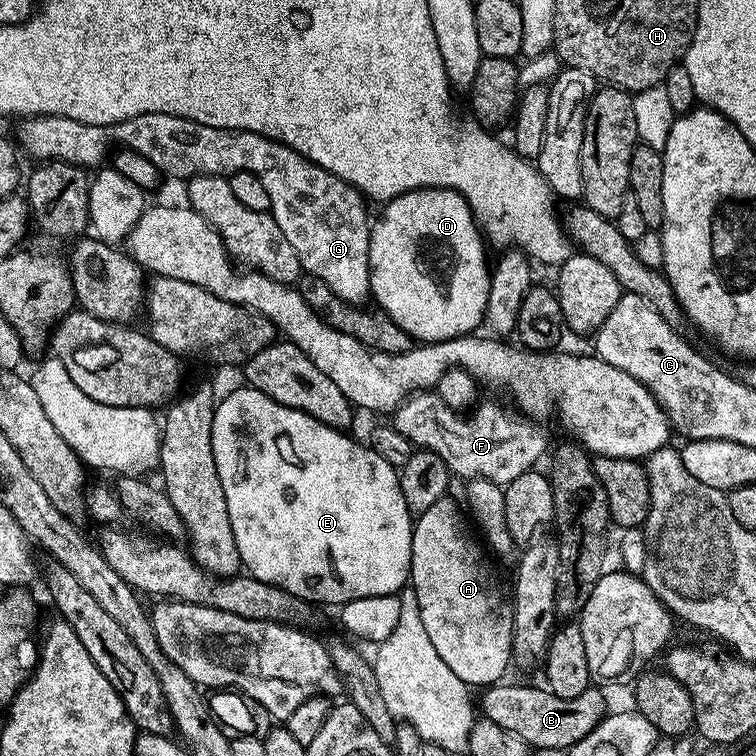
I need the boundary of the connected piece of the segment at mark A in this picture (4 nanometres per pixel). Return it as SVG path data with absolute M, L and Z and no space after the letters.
M451 498L434 502L430 510L419 513L412 525L412 571L410 591L418 598L418 610L426 628L431 645L438 650L454 674L469 686L491 686L501 679L500 676L510 668L512 658L512 610L509 601L500 593L496 572L488 561L489 553L470 527L465 509L460 508Z

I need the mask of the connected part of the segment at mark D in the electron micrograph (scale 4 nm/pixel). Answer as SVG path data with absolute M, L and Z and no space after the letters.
M409 188L401 196L393 196L387 201L384 213L380 217L375 217L374 223L370 228L370 250L368 251L368 269L370 270L370 286L372 287L370 296L378 305L380 311L385 312L406 334L410 334L413 341L425 344L437 344L450 338L466 336L477 331L479 324L485 323L484 311L486 302L490 294L490 282L492 274L490 271L490 260L484 253L485 237L482 235L481 225L478 223L477 213L468 204L468 198L461 192L455 192L453 188Z

